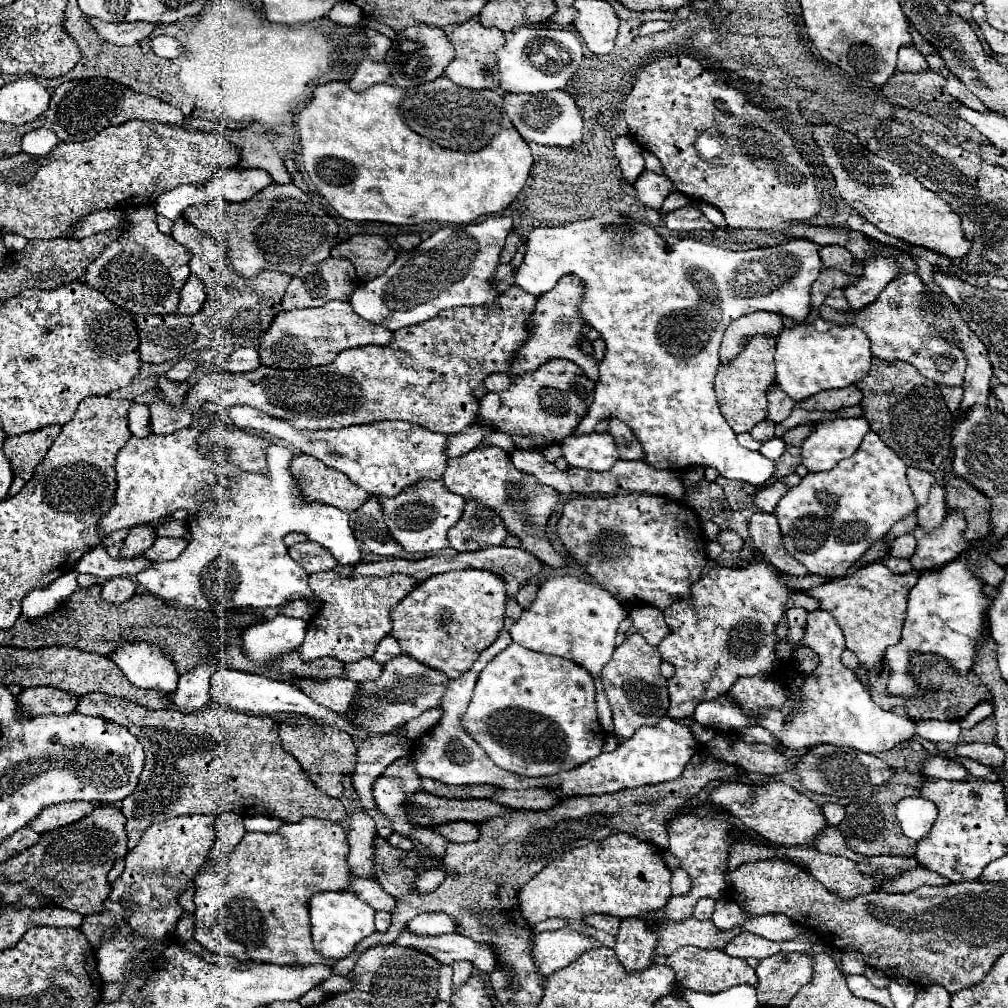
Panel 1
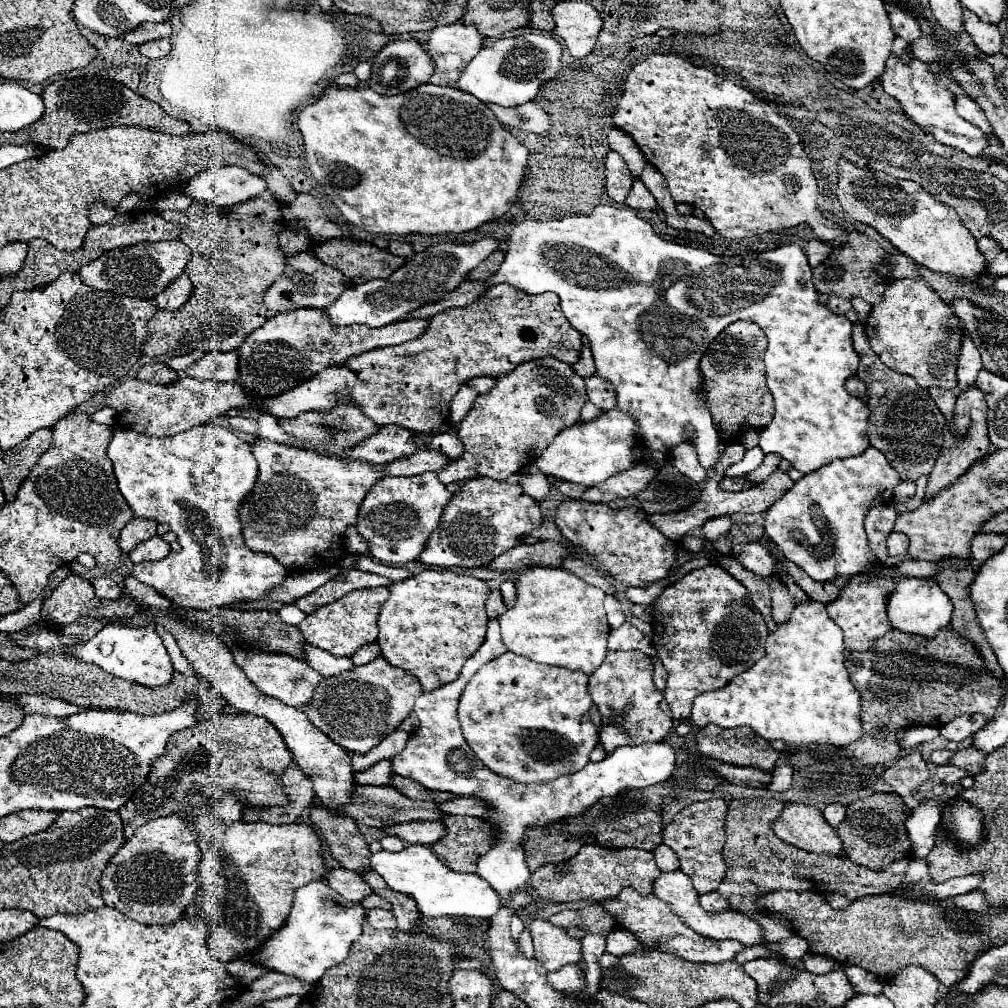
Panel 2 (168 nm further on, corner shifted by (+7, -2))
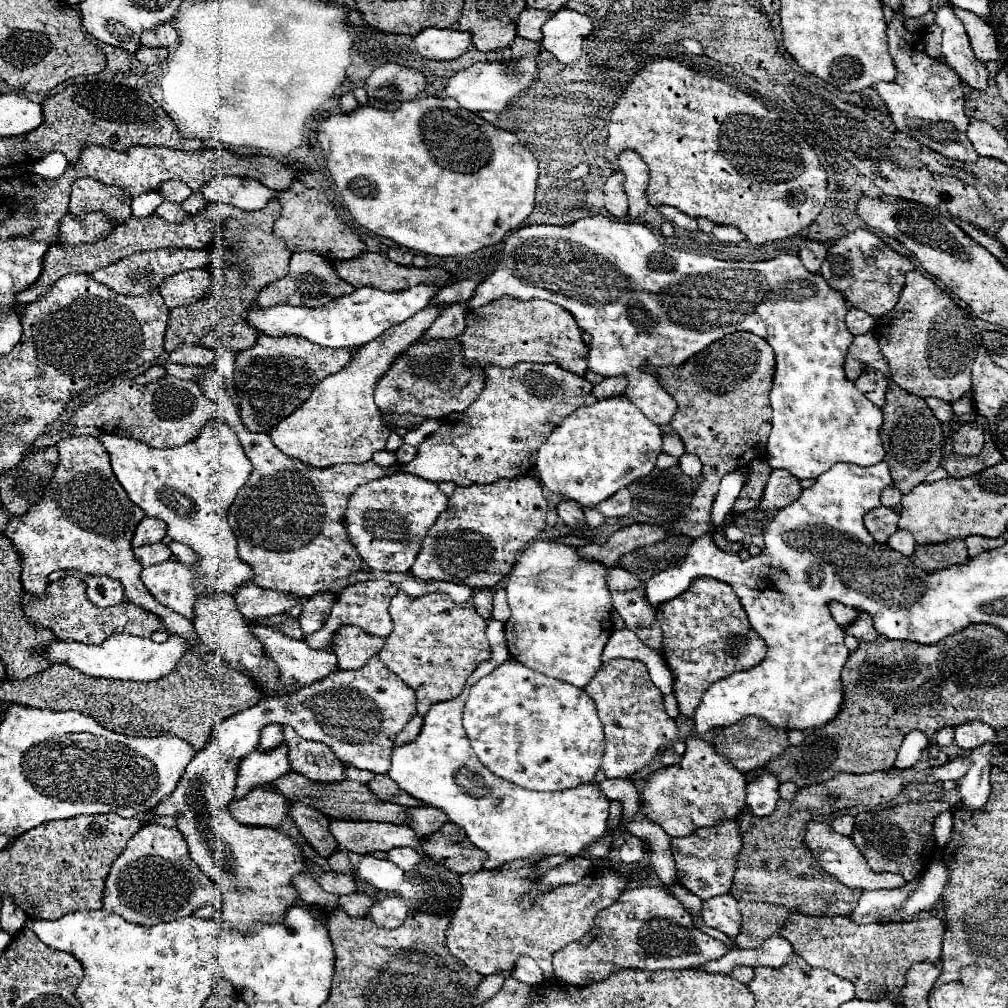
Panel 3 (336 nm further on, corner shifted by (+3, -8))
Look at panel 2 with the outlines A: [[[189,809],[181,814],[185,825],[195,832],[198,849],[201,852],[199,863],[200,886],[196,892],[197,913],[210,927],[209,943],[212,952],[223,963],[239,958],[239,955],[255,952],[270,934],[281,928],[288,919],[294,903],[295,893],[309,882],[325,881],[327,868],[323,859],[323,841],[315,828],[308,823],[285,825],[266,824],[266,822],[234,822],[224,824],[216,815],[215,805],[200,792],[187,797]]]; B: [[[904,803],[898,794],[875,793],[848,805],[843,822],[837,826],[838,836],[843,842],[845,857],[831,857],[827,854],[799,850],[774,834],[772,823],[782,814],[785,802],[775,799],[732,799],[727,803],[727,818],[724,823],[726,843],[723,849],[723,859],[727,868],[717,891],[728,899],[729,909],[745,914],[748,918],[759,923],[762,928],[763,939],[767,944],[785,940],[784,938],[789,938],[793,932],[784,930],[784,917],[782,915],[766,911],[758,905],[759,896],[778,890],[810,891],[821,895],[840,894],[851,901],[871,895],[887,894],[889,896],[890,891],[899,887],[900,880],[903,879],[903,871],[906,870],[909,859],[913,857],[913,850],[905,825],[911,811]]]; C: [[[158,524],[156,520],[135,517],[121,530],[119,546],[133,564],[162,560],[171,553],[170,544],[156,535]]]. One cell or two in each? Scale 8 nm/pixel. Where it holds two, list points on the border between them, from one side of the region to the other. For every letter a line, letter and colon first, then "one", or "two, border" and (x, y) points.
A: one
B: two, border (845, 857), (875, 870), (885, 869), (903, 857), (908, 859)
C: two, border (157, 535), (138, 543), (127, 553)

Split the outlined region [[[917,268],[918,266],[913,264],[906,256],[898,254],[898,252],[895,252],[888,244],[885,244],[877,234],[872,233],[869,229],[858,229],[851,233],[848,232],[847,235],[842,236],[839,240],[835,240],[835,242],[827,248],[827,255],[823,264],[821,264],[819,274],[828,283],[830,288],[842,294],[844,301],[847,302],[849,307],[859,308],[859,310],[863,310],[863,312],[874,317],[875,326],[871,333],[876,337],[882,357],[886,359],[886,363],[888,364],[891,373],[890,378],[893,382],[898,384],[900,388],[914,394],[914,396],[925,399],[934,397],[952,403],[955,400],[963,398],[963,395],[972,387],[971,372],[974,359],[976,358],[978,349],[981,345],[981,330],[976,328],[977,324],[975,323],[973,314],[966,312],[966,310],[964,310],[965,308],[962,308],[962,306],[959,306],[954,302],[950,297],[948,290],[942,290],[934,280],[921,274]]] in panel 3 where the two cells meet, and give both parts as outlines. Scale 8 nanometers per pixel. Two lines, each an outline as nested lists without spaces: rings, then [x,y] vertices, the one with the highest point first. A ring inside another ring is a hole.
[[[858,229],[848,232],[827,248],[819,274],[830,288],[842,294],[849,307],[859,308],[878,319],[894,310],[904,288],[906,273],[917,268],[906,256],[885,244],[877,234],[869,229]]]
[[[918,269],[906,273],[894,310],[875,319],[871,331],[886,359],[891,379],[900,388],[920,398],[934,397],[954,402],[972,387],[971,372],[981,345],[981,330],[969,314],[942,288]]]

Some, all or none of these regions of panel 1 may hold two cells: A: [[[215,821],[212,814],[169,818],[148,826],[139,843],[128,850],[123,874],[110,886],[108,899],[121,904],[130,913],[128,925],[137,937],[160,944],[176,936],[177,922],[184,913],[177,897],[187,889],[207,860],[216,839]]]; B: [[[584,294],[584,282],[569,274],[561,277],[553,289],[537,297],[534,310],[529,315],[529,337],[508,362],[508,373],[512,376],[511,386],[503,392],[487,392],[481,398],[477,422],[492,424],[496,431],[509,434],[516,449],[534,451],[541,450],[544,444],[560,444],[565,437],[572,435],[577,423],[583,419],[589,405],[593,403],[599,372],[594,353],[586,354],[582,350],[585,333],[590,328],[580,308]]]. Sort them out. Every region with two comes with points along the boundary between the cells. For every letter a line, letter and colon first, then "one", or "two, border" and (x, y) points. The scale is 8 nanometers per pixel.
A: one
B: two, border (512, 377), (534, 371), (549, 359), (561, 357), (574, 361), (595, 381)

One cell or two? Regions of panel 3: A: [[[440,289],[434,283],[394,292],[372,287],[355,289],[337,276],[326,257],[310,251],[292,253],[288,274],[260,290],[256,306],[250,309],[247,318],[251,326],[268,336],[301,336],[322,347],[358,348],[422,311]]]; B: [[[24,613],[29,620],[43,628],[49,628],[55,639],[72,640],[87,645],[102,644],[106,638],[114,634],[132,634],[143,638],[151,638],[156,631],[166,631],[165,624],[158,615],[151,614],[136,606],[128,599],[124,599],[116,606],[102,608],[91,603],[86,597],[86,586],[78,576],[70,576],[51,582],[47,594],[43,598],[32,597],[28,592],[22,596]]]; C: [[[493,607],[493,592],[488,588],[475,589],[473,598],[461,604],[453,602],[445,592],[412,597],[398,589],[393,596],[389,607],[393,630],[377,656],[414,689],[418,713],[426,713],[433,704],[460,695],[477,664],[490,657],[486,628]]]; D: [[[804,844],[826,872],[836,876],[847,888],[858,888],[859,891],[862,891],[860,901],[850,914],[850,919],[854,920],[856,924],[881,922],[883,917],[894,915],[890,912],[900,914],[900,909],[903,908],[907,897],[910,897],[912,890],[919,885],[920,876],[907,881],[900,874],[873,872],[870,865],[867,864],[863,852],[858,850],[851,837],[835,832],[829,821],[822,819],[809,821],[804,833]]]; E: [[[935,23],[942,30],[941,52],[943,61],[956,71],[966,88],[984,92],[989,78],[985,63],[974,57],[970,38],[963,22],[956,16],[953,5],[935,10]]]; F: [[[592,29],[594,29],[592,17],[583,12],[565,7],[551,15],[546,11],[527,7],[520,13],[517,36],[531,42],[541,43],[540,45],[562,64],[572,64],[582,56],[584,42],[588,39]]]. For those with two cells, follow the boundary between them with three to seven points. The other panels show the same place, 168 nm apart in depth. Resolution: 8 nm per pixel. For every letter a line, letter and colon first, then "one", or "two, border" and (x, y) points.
A: two, border (355, 289), (346, 295), (341, 295), (315, 307), (287, 304), (269, 307), (256, 306)
B: one
C: two, border (473, 598), (474, 609), (486, 620)
D: two, border (907, 883), (888, 889), (862, 891)
E: one
F: two, border (551, 15), (541, 26), (541, 42)

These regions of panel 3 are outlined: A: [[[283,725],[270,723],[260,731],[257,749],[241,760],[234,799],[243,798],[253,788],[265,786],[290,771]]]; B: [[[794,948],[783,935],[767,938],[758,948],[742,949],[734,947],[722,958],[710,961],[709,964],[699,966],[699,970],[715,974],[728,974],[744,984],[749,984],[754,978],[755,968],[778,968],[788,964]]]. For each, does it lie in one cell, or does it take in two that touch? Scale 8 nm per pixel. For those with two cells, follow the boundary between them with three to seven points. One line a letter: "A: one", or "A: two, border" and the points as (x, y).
A: two, border (282, 743), (270, 750), (256, 749)
B: two, border (754, 968), (738, 965), (730, 974)

